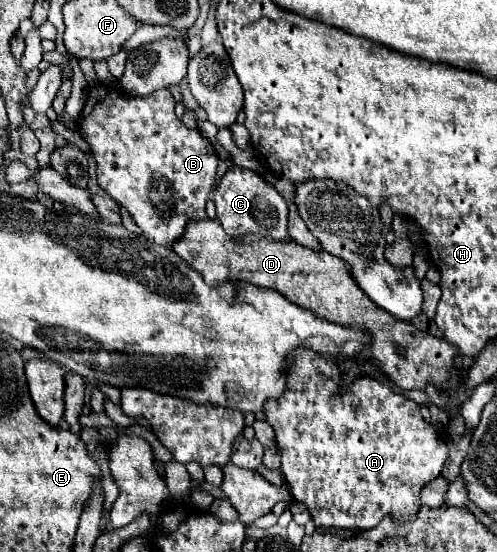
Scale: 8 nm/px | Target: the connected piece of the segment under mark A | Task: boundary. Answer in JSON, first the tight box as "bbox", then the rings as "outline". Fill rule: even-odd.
{"bbox":[265,351,449,533],"outline":[[[299,351],[299,355],[291,355],[291,359],[295,359],[295,371],[291,371],[291,379],[287,379],[285,393],[267,403],[265,415],[275,429],[281,451],[281,471],[293,501],[307,507],[317,529],[359,533],[373,529],[385,517],[391,517],[397,525],[413,521],[421,509],[421,489],[441,475],[449,459],[447,441],[439,435],[435,423],[427,423],[421,417],[417,403],[375,379],[357,379],[339,393],[341,373],[337,373],[327,359],[319,359],[309,351]]]}

